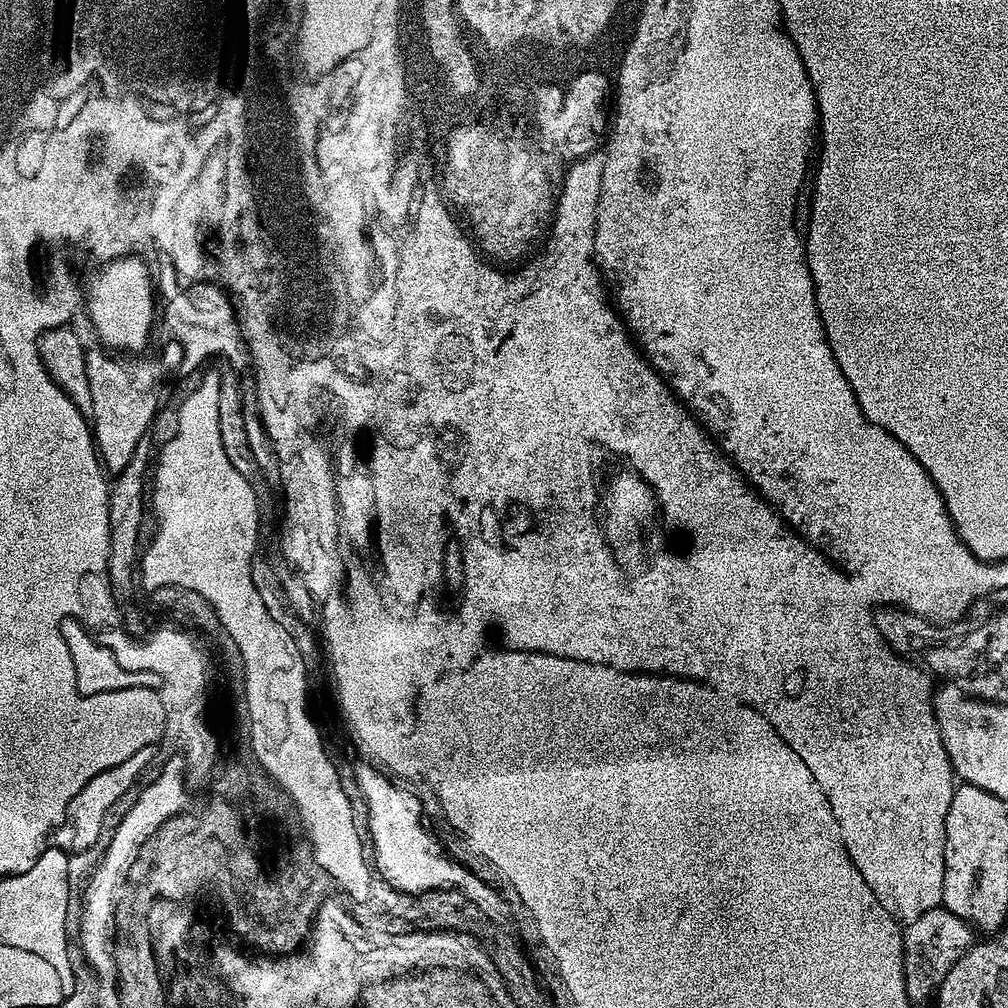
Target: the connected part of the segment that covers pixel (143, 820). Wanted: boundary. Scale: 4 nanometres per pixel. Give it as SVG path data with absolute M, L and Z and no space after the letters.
M177 752L162 764L161 774L150 785L143 787L136 797L136 802L126 814L120 826L114 831L110 844L105 848L103 863L110 874L114 874L116 886L123 883L130 870L131 863L137 857L138 850L155 834L168 814L186 802L184 790L186 760L183 753Z

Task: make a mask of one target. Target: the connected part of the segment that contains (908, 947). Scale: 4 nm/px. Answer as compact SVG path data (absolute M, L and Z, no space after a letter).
M943 906L924 911L920 918L909 921L903 933L904 986L908 1001L914 1006L919 1006L936 994L954 963L971 947L974 934L964 920L950 914Z

